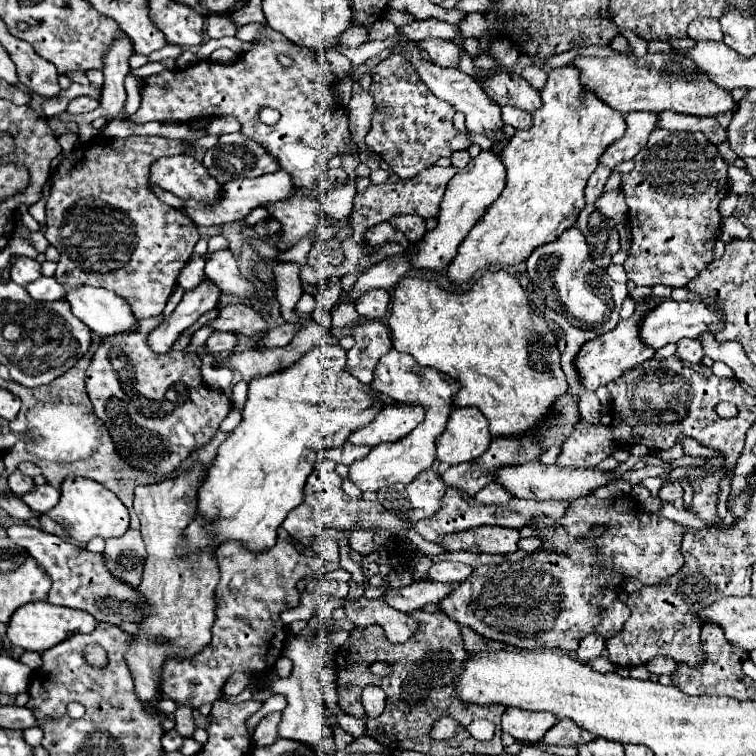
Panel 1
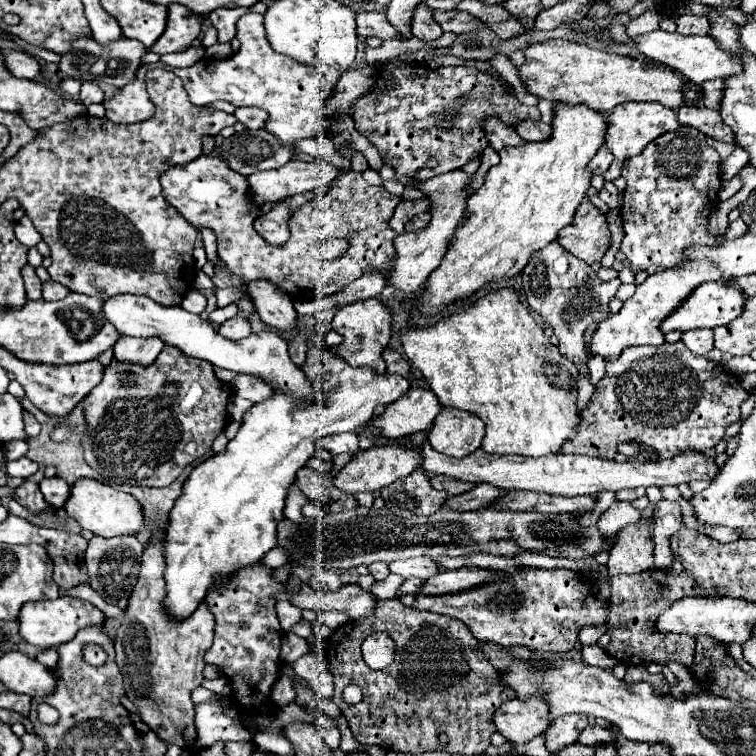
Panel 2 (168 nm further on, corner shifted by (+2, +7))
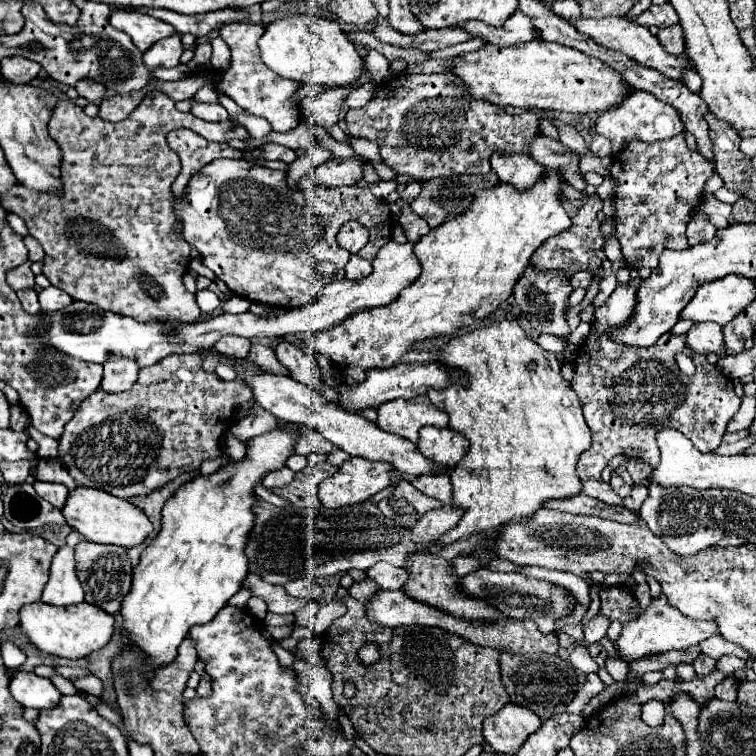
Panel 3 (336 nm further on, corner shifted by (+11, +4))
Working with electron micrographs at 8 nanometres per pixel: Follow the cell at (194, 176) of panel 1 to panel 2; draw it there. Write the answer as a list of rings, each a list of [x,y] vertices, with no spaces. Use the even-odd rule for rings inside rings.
[[[199,156],[197,160],[191,160],[187,164],[171,166],[161,174],[161,186],[163,186],[163,196],[169,200],[169,204],[173,204],[173,208],[177,208],[185,216],[187,222],[191,222],[195,228],[209,226],[215,232],[217,248],[219,248],[217,254],[235,274],[239,274],[243,280],[263,278],[263,280],[277,282],[293,300],[315,300],[315,298],[337,294],[349,282],[367,274],[371,268],[375,268],[387,280],[387,276],[391,274],[391,262],[395,262],[395,258],[397,258],[397,250],[393,245],[397,233],[389,227],[388,222],[389,218],[393,216],[395,206],[403,198],[387,192],[383,186],[367,184],[361,173],[352,170],[345,176],[341,176],[341,180],[335,180],[325,196],[313,200],[307,206],[301,206],[295,214],[291,214],[291,220],[289,220],[291,240],[281,248],[269,246],[255,232],[253,220],[255,220],[255,214],[259,208],[245,208],[245,176],[233,172],[221,158]],[[327,238],[347,238],[347,242],[349,242],[347,252],[335,262],[321,262],[311,254],[311,248]]]

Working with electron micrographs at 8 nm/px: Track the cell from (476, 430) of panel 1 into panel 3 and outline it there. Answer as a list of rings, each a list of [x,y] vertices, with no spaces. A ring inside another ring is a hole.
[[[422,427],[416,445],[426,459],[432,459],[436,473],[452,471],[468,453],[468,441],[464,439],[464,435],[452,429]]]

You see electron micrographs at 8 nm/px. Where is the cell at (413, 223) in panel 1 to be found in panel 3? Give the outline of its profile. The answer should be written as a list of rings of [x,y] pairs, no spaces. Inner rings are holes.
[[[408,203],[402,207],[402,213],[400,213],[400,219],[398,219],[398,221],[400,221],[400,225],[404,227],[404,233],[406,233],[406,237],[408,237],[410,243],[418,243],[418,241],[430,231],[426,219],[418,217],[418,215],[410,209]]]

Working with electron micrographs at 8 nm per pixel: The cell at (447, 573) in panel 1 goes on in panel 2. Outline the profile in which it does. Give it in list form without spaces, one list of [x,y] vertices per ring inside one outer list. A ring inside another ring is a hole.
[[[419,556],[419,558],[409,558],[409,560],[397,560],[397,562],[391,562],[389,564],[389,570],[395,572],[395,574],[401,574],[403,578],[421,578],[421,580],[427,580],[435,574],[439,574],[439,566],[437,562],[433,562],[431,558],[427,556]]]

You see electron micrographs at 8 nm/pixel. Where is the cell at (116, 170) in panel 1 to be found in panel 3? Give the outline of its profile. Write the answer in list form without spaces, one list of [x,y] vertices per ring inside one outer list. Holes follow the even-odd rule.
[[[152,91],[150,95],[146,95],[144,103],[140,103],[140,107],[136,107],[136,111],[120,123],[110,123],[102,117],[88,117],[74,101],[56,103],[56,107],[52,109],[52,119],[48,123],[48,133],[62,149],[64,195],[38,195],[38,191],[28,191],[20,187],[20,183],[12,191],[2,195],[2,203],[8,207],[8,211],[22,217],[28,233],[44,247],[46,257],[42,261],[42,273],[50,279],[52,285],[66,291],[76,301],[94,303],[104,311],[120,313],[140,323],[194,323],[200,317],[194,293],[190,293],[182,283],[182,277],[190,267],[190,245],[172,231],[172,223],[176,223],[172,183],[180,173],[180,157],[168,147],[166,135],[172,129],[182,127],[216,143],[228,143],[230,139],[250,139],[250,133],[238,121],[202,121],[192,113],[178,111],[172,99],[168,99],[160,91]],[[142,203],[152,207],[150,217],[138,217],[136,211]]]

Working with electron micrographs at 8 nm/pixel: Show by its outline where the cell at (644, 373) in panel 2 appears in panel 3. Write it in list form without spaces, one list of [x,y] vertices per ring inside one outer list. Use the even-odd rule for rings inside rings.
[[[618,285],[618,289],[608,297],[608,301],[594,311],[594,321],[592,321],[592,331],[586,339],[584,345],[578,345],[578,355],[574,357],[574,379],[572,387],[580,397],[582,409],[584,409],[584,419],[592,431],[592,447],[588,453],[580,457],[578,463],[578,475],[582,481],[588,479],[600,479],[602,469],[608,465],[608,461],[616,455],[626,455],[626,457],[640,457],[646,463],[656,469],[660,461],[660,451],[656,447],[656,431],[660,427],[676,427],[682,431],[688,439],[694,441],[698,451],[702,453],[712,453],[720,443],[726,433],[728,421],[738,413],[742,399],[734,393],[732,379],[726,377],[716,365],[708,363],[704,355],[694,355],[692,351],[688,353],[692,361],[696,363],[696,375],[688,377],[684,375],[678,365],[676,365],[676,353],[686,351],[686,335],[662,335],[652,347],[630,347],[622,345],[614,339],[610,339],[612,333],[612,321],[628,321],[634,313],[636,307],[636,293],[638,289],[632,285]]]

